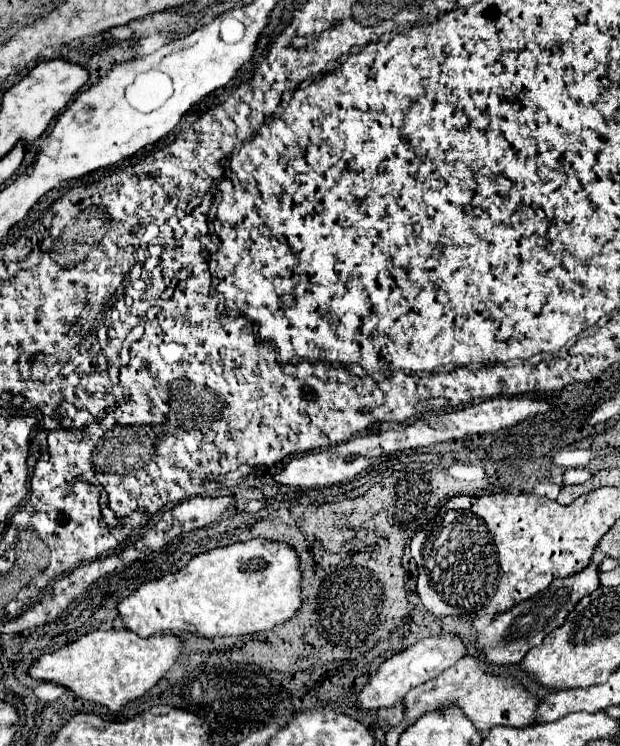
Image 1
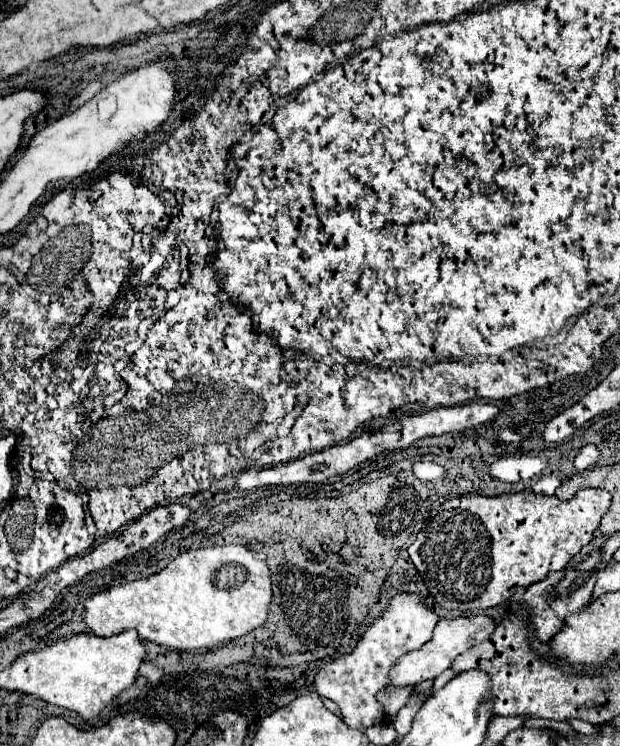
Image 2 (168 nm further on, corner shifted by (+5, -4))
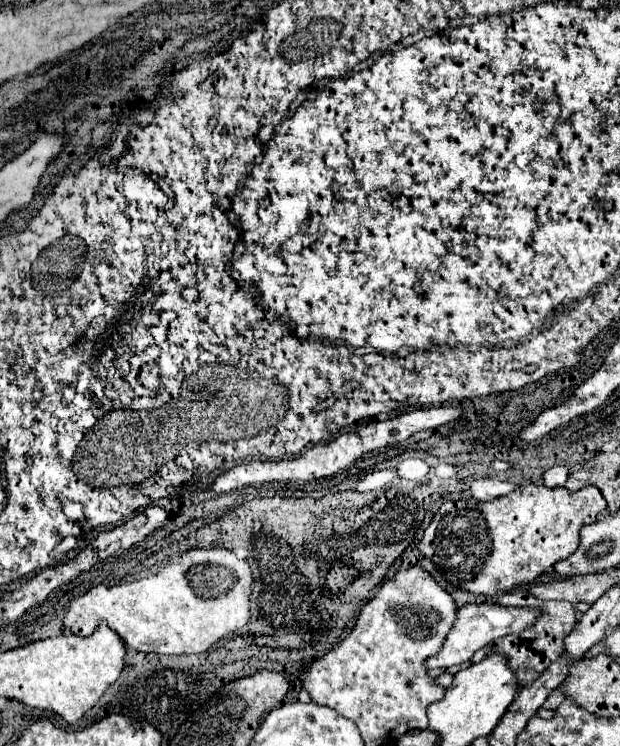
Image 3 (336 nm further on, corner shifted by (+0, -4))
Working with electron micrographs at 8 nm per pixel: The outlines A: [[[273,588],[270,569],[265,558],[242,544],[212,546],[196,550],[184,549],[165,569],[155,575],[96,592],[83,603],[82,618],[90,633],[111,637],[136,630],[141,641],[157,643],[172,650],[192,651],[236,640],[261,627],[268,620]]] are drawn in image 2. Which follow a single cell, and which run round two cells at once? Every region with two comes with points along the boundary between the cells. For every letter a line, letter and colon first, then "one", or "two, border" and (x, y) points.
A: one

